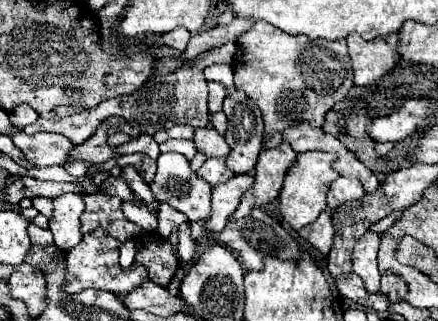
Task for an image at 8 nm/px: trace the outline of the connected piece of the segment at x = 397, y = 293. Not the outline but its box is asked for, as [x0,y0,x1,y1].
[381,270,407,302]

